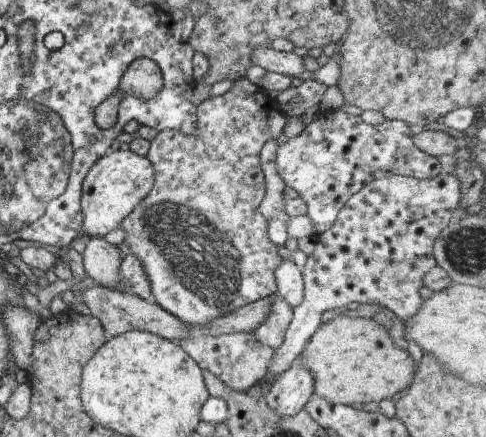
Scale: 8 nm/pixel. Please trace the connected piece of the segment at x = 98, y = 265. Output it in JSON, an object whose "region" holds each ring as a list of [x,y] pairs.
{"region":[[[105,237],[86,238],[86,249],[82,254],[87,274],[102,287],[117,287],[121,282],[122,265],[119,247],[112,245]]]}

